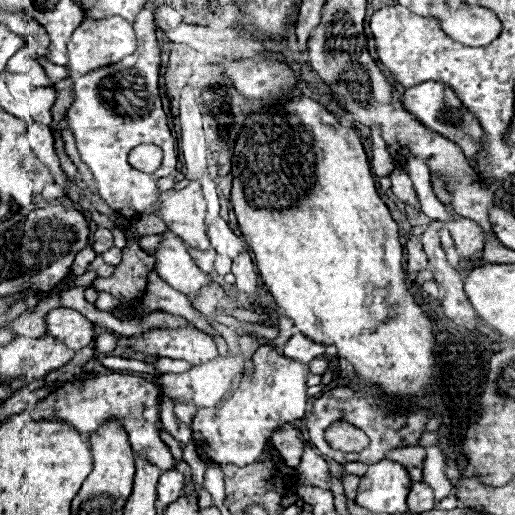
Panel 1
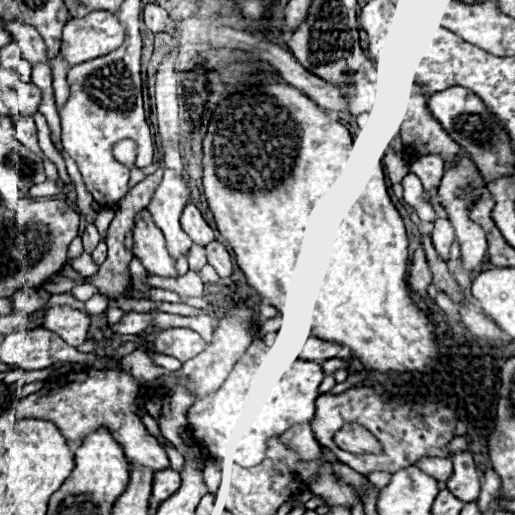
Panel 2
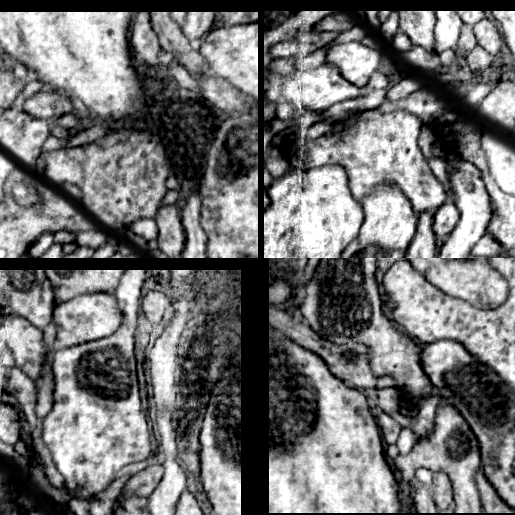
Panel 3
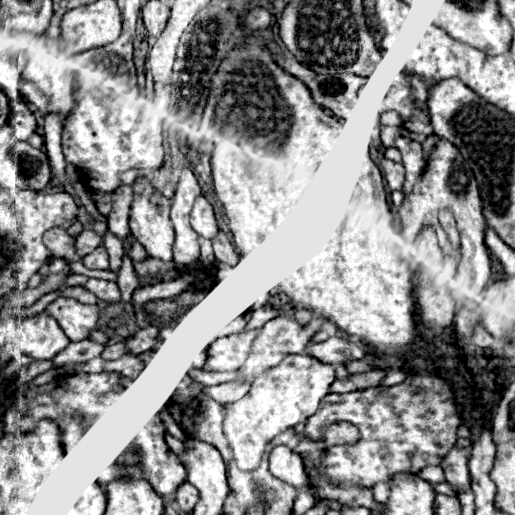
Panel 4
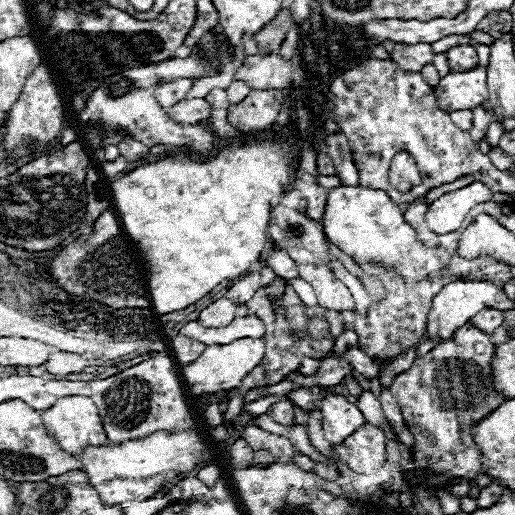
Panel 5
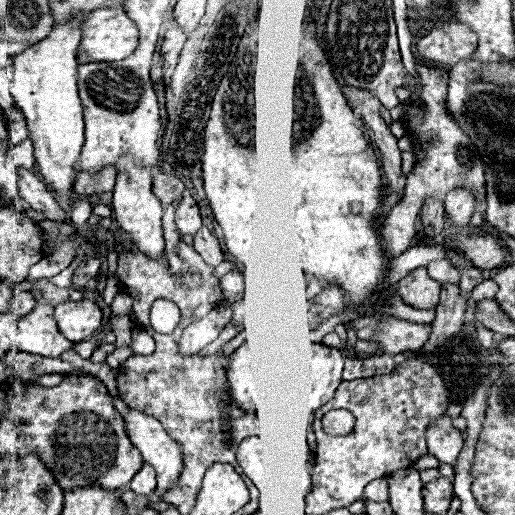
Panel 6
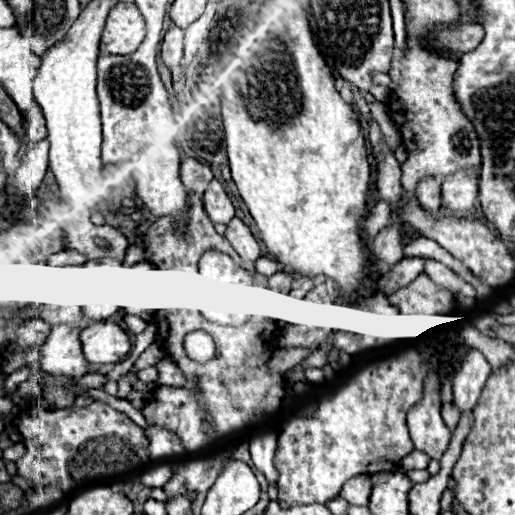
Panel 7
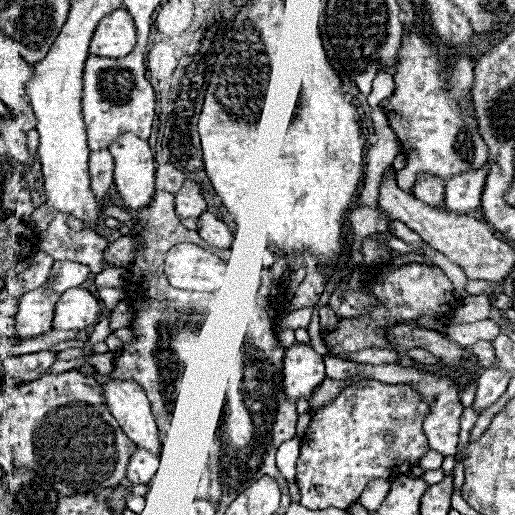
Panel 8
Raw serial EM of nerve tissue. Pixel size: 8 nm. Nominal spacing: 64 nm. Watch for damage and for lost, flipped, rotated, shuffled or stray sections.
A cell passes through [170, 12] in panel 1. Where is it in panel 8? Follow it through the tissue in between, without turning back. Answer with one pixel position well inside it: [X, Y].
[162, 61]

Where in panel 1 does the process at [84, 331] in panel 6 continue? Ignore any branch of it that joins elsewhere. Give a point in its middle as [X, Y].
[77, 332]

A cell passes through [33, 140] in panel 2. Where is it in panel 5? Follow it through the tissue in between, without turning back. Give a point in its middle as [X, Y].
[192, 487]

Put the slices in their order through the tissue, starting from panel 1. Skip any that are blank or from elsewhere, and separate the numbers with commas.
1, 2, 3, 4, 5, 6, 7, 8

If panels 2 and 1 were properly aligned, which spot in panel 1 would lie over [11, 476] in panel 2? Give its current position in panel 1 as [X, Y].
[32, 484]

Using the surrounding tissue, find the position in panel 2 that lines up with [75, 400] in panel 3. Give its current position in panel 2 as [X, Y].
[88, 109]

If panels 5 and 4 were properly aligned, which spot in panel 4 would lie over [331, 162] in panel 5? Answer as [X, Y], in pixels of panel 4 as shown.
[363, 370]

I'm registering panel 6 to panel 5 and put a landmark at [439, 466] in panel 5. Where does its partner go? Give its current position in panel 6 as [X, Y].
[10, 408]

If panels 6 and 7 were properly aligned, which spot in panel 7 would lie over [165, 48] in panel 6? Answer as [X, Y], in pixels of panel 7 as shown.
[169, 40]

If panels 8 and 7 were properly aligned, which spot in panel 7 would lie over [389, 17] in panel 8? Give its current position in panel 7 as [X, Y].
[379, 2]

